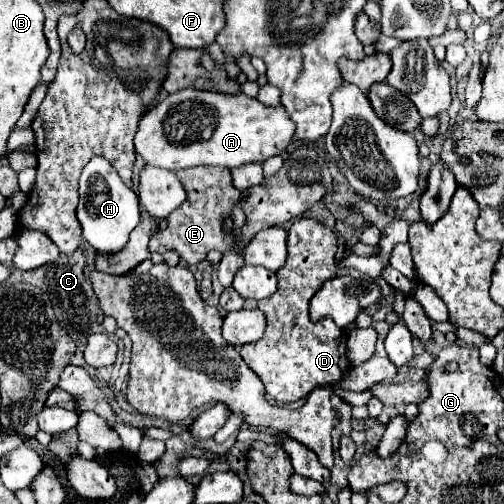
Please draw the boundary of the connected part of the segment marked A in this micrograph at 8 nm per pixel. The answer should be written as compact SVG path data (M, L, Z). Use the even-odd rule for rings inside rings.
M183 89L167 95L151 107L139 121L135 149L145 163L169 171L219 165L239 167L245 163L263 163L265 159L285 151L293 141L295 125L285 113L285 107L261 105L245 93L225 95L213 91Z

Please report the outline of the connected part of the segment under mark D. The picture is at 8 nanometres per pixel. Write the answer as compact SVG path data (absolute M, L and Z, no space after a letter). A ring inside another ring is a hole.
M297 219L287 237L287 263L277 271L277 291L259 301L259 309L267 317L263 339L241 349L243 361L263 381L265 391L277 403L293 403L307 397L315 387L337 385L349 371L347 361L347 331L339 329L333 319L311 321L309 301L319 287L335 275L337 235L315 219Z

